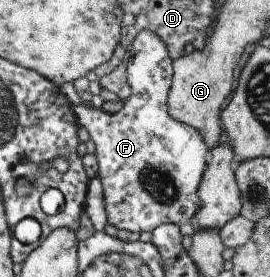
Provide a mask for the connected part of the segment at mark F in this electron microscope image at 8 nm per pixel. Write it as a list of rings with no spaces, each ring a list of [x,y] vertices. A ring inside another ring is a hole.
[[[144,28],[132,39],[128,53],[125,75],[130,95],[119,111],[108,113],[81,104],[70,106],[76,122],[87,130],[94,145],[107,225],[151,233],[161,224],[191,221],[200,206],[197,186],[209,150],[198,131],[167,113],[172,60],[159,35]]]

